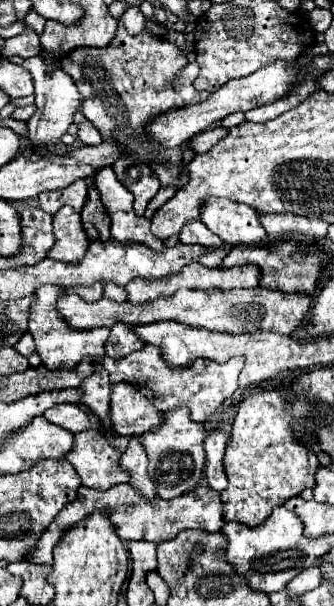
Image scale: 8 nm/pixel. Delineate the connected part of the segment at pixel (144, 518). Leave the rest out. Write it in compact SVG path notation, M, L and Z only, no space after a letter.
M117 484L117 486L113 486L105 492L81 486L75 502L71 502L69 506L65 506L57 514L57 518L51 522L49 530L45 530L43 538L39 540L39 550L35 550L35 554L31 554L31 558L27 558L27 560L29 562L39 562L39 564L53 564L53 554L51 552L59 544L61 536L67 530L71 530L79 520L91 516L93 512L109 514L113 518L115 534L119 534L119 538L123 542L127 542L127 540L149 540L149 542L159 544L159 542L175 538L177 532L181 532L185 528L199 528L199 530L205 530L205 532L219 532L225 524L219 494L215 494L211 488L197 488L189 494L173 498L173 500L163 500L159 496L153 498L153 500L147 500L133 486L127 486L127 484Z

